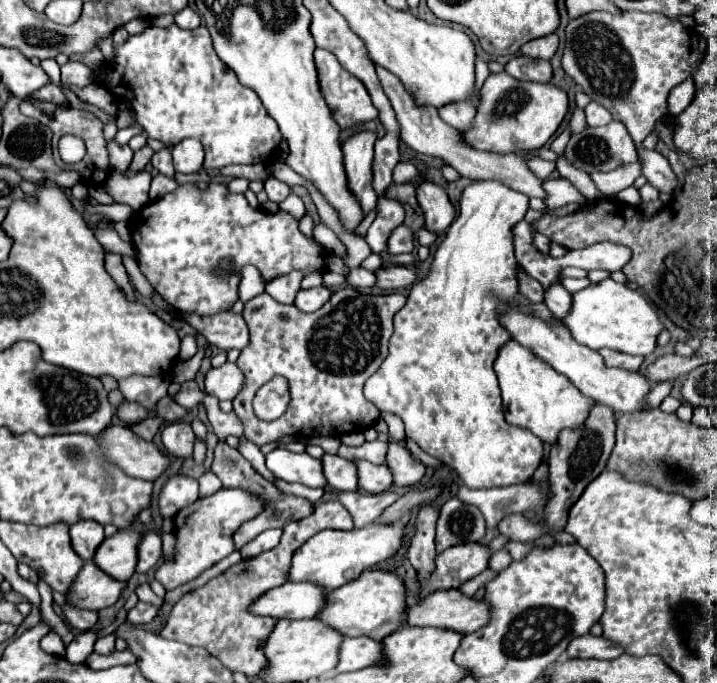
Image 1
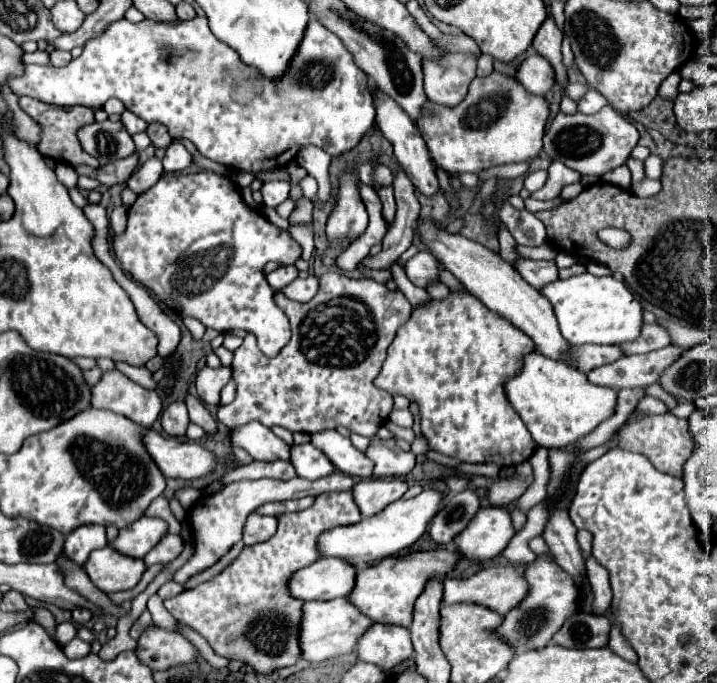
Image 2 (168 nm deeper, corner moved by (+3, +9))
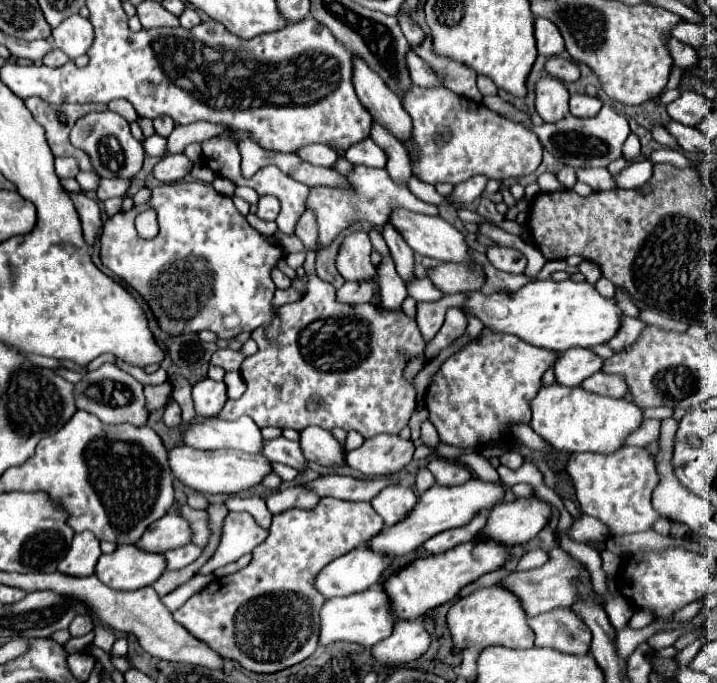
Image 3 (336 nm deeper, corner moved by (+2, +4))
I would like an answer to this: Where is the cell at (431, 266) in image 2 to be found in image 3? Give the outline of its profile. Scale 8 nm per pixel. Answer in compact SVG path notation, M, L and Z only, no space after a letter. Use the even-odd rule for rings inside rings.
M441 264L435 268L427 268L427 278L433 282L437 290L447 294L479 290L483 286L483 276L477 270L467 270L463 264Z

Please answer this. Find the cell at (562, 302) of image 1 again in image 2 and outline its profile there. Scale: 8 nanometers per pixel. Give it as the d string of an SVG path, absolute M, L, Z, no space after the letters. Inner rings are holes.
M518 257L512 267L526 279L534 289L544 287L546 283L552 283L558 279L558 267L554 261L532 261L526 257Z

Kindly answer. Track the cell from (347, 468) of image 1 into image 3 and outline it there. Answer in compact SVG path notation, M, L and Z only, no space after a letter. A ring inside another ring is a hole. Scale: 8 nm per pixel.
M279 436L275 440L267 440L263 446L263 454L267 456L267 460L287 464L287 466L295 468L297 472L303 472L307 468L307 460L299 448L299 442L291 442L283 436Z

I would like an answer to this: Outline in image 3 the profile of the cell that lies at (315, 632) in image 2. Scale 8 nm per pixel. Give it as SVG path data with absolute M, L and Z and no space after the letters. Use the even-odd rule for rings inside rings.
M379 584L367 588L365 592L351 594L345 598L331 598L325 600L321 612L321 630L319 630L319 646L329 646L335 642L351 642L365 648L371 648L379 640L387 638L393 630L395 618L389 610L387 594Z

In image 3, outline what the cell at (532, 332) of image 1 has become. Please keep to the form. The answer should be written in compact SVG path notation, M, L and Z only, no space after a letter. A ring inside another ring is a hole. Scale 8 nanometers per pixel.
M395 210L391 214L391 224L399 230L399 234L405 238L405 242L421 256L429 256L441 262L453 262L453 264L475 264L469 246L459 230L455 230L447 220L441 216L425 216L425 214L415 214L409 210Z

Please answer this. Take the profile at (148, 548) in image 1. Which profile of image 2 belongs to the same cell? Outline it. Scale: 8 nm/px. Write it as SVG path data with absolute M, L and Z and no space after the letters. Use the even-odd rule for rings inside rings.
M166 535L162 537L162 541L158 543L158 547L154 547L146 557L146 565L156 565L156 563L170 563L174 561L184 549L184 541L178 535L178 539L174 539L174 535Z

